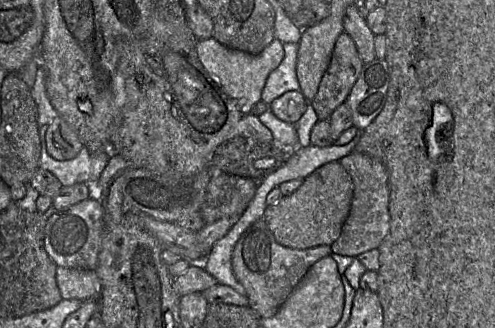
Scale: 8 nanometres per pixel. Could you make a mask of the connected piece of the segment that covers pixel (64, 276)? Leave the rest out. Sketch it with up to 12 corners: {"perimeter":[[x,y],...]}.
{"perimeter":[[58,266],[62,299],[87,301],[100,291],[93,270]]}

